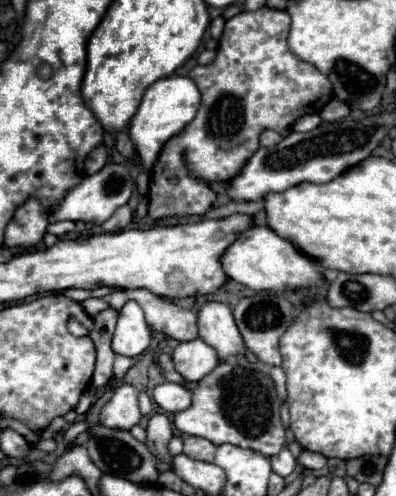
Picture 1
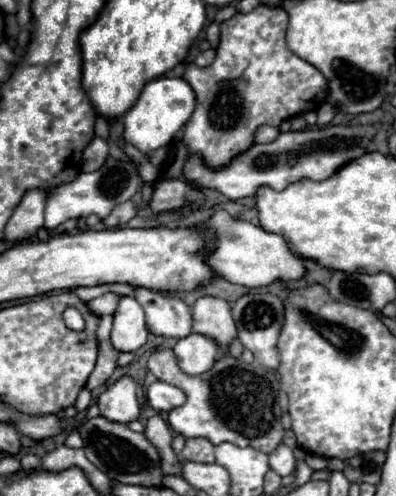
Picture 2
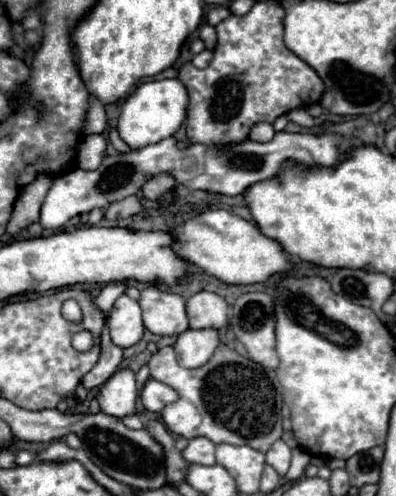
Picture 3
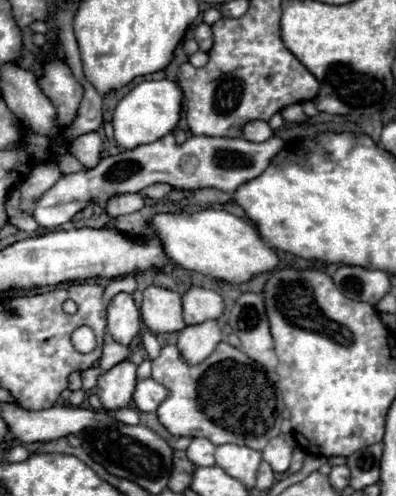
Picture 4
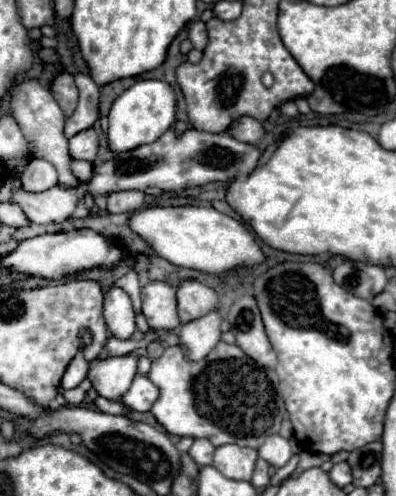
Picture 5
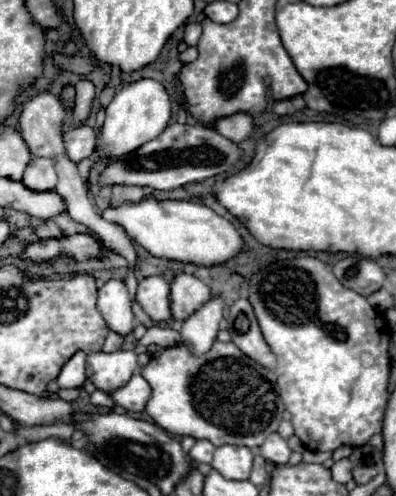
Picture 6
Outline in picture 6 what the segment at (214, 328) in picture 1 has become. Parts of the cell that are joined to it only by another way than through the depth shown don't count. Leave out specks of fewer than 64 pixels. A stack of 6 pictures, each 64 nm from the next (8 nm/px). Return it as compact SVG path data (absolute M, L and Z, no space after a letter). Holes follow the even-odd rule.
M178 274L170 284L170 302L172 302L172 314L174 320L186 320L196 310L200 310L206 302L210 302L214 296L210 288L190 276L190 274Z

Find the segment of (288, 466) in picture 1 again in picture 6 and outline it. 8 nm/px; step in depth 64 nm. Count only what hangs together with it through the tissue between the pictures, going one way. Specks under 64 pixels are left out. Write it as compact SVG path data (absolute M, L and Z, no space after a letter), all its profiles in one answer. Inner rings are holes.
M272 434L268 436L268 440L260 446L260 454L270 460L272 464L278 464L278 466L284 466L288 460L290 460L290 446L288 442L280 436L280 434Z

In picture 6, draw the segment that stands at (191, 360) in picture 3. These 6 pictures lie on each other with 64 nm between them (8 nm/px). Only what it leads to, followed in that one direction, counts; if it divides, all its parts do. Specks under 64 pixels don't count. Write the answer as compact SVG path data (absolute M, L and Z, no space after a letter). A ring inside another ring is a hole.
M212 298L200 312L194 312L188 320L184 320L184 326L180 330L182 344L188 346L188 350L194 356L206 354L218 336L218 324L222 320L222 298Z

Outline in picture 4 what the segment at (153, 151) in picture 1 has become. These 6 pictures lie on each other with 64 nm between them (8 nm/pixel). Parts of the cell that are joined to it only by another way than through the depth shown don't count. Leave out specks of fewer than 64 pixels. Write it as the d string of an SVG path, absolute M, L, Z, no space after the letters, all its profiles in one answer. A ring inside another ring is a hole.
M144 80L138 86L134 86L116 106L114 120L112 120L116 142L126 150L156 142L162 136L176 130L176 126L180 122L180 112L182 112L182 90L176 82Z

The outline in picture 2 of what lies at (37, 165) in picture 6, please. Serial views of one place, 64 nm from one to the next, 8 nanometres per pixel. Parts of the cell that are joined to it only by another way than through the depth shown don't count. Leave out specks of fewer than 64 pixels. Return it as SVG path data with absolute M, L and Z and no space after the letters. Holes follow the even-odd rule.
M30 190L26 192L24 200L14 210L12 218L6 224L4 238L8 242L22 242L36 236L40 228L44 228L44 204L46 192Z

